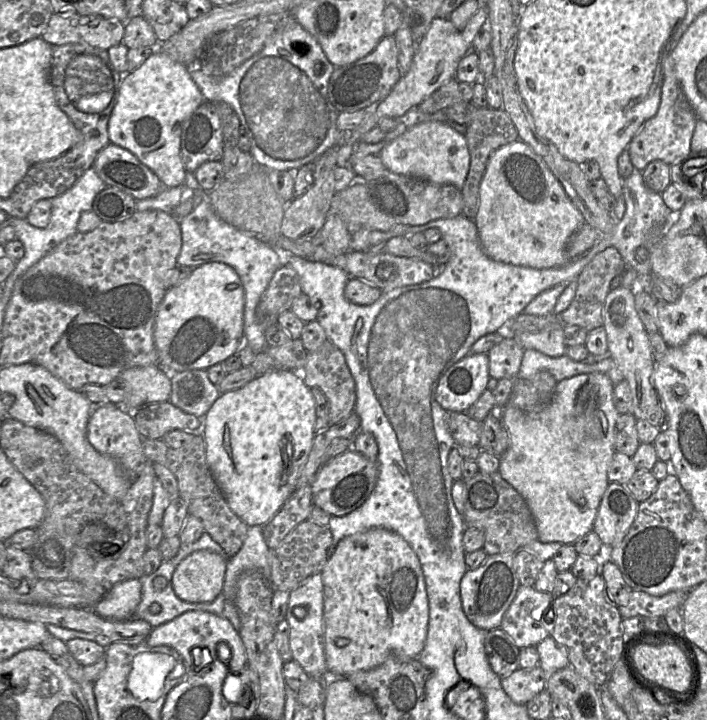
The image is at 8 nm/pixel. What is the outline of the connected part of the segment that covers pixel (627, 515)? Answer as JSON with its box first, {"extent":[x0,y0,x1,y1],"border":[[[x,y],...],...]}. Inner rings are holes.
{"extent":[593,482,639,548],"border":[[[609,482],[593,525],[605,548],[613,548],[626,536],[633,524],[639,502],[623,484]]]}

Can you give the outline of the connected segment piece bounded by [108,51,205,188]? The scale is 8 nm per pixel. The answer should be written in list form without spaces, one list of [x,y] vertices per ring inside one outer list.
[[[155,51],[121,81],[108,122],[110,143],[129,150],[158,177],[162,188],[184,184],[181,132],[184,122],[205,101],[190,76],[190,69],[162,51]]]

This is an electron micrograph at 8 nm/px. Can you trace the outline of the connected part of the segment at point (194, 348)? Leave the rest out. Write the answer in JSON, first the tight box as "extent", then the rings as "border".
{"extent":[154,262,244,372],"border":[[[208,262],[192,269],[178,285],[168,288],[156,313],[154,342],[159,365],[168,372],[203,369],[221,363],[243,345],[244,291],[237,273],[225,263]]]}

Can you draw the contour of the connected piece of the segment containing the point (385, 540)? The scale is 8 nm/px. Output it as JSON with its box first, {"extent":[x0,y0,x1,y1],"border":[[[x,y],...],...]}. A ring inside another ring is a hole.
{"extent":[321,528,429,677],"border":[[[370,528],[342,538],[336,546],[328,549],[328,559],[321,572],[323,586],[323,620],[325,638],[325,661],[329,675],[335,677],[349,677],[353,673],[366,672],[382,665],[390,657],[401,659],[416,659],[425,646],[428,622],[429,601],[426,584],[420,561],[409,543],[398,533],[385,528]]]}

